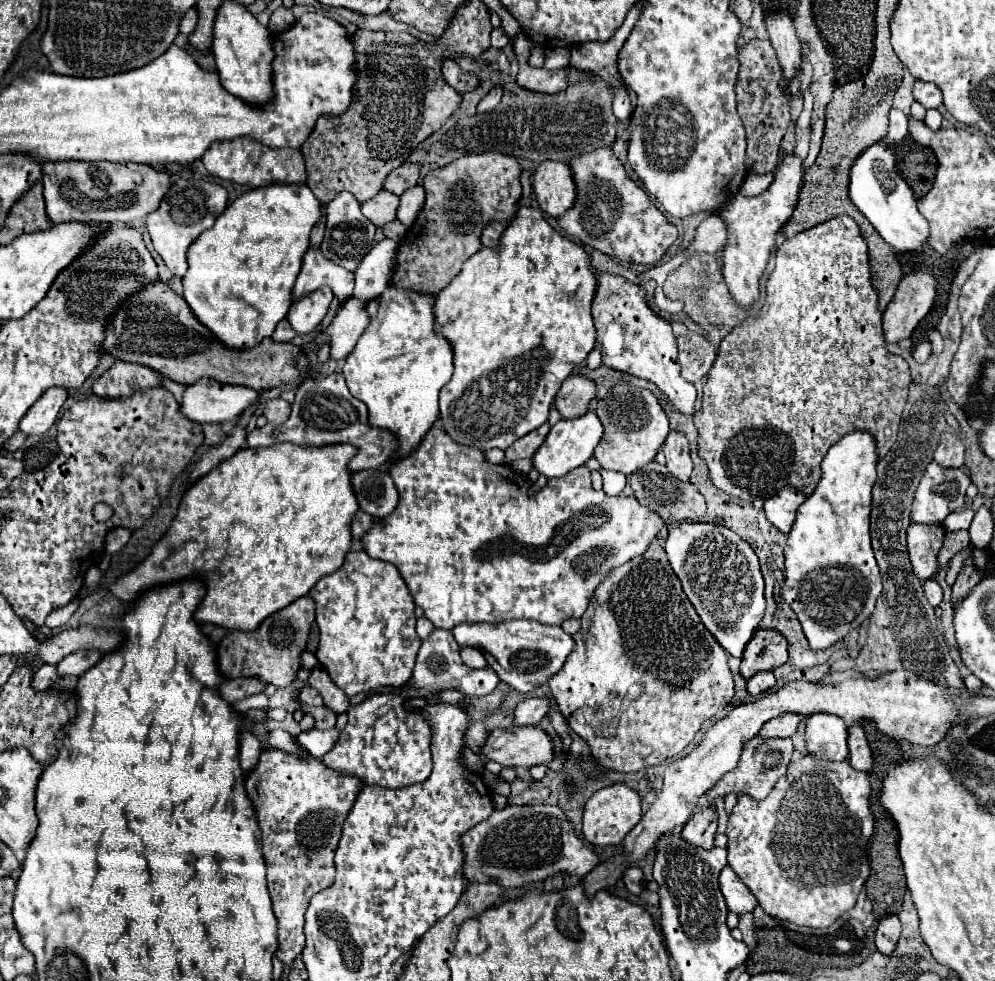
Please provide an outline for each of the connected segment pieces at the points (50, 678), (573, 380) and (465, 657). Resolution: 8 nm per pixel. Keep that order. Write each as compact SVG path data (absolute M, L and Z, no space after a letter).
M42 665L42 667L36 671L34 679L32 679L32 687L34 687L36 691L46 691L46 689L50 689L50 687L56 683L56 679L58 679L56 667L54 667L54 665Z
M572 373L568 375L568 379L564 379L552 405L560 411L564 419L574 419L588 411L590 401L594 399L594 391L596 385L586 375Z
M462 647L460 655L462 655L462 661L472 669L486 667L486 659L484 659L482 651L476 651L476 647Z

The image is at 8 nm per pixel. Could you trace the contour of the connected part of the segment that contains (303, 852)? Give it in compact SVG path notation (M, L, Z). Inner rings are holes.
M264 749L258 767L246 777L246 791L254 803L262 829L262 853L268 867L268 893L278 919L276 957L290 965L304 949L304 913L310 899L334 883L334 851L342 823L360 791L360 779L328 769L320 759L300 759L280 749ZM304 825L326 825L316 843L302 839Z

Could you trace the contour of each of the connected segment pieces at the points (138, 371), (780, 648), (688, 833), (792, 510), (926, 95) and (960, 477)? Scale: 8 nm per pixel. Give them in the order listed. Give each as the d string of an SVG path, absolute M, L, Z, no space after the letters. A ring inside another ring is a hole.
M116 361L92 387L96 397L128 397L136 391L146 391L162 385L162 375L138 363Z
M758 629L742 655L740 675L744 679L750 679L760 671L772 671L784 665L786 659L786 639L774 629Z
M712 807L696 813L682 829L682 839L692 843L700 849L714 847L714 833L716 833L716 813Z
M784 487L780 489L776 495L772 495L770 499L764 501L764 513L766 519L778 527L782 533L790 533L794 517L796 517L796 509L804 503L806 495L802 491L796 491L796 487Z
M916 81L916 85L914 85L914 97L916 97L916 101L920 101L926 109L936 109L936 107L942 105L940 89L938 89L934 83Z
M932 461L916 489L910 515L912 521L942 523L946 515L962 509L968 485L970 473L966 467L944 469Z

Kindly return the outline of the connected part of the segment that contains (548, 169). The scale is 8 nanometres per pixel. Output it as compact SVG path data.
M546 161L538 165L532 179L532 189L540 207L552 217L560 217L564 211L572 209L576 199L576 185L566 163Z

